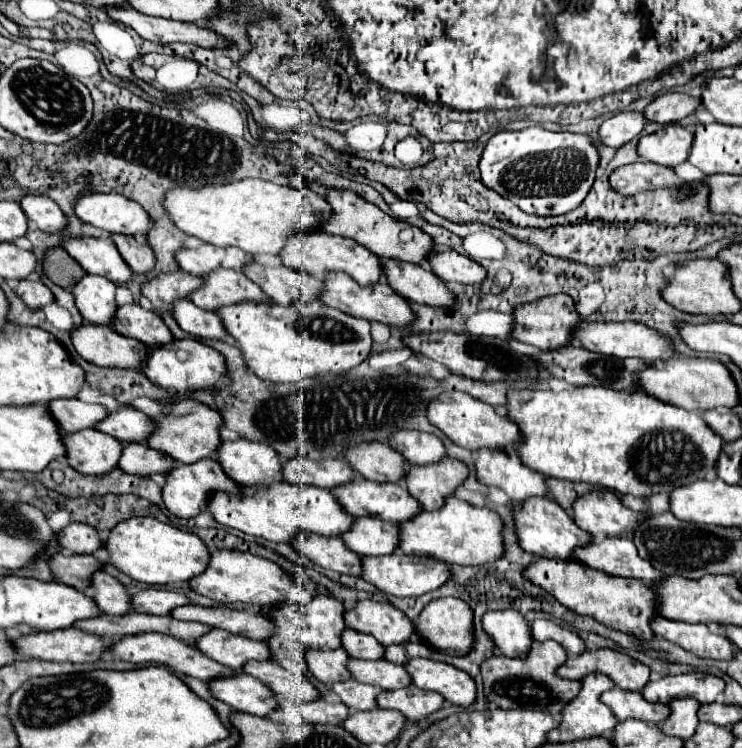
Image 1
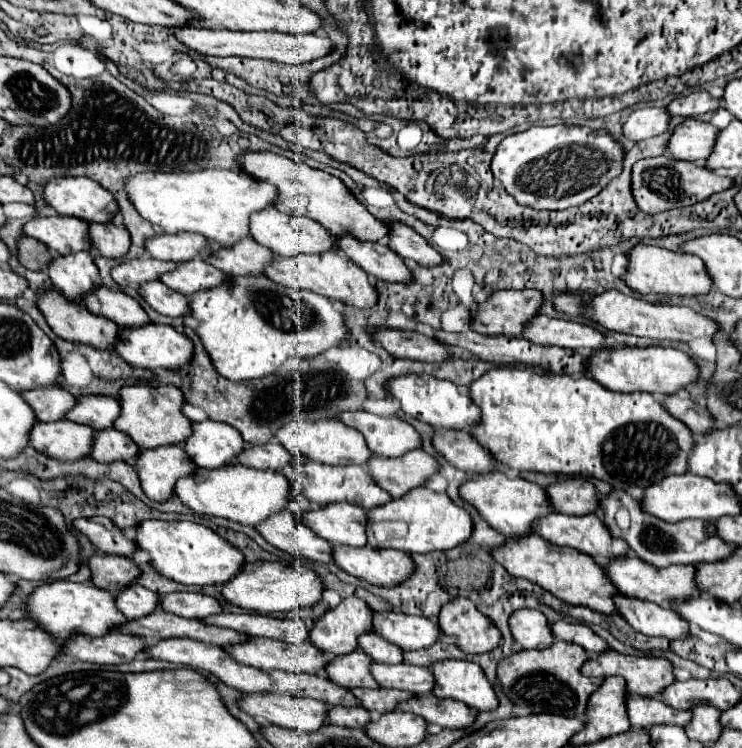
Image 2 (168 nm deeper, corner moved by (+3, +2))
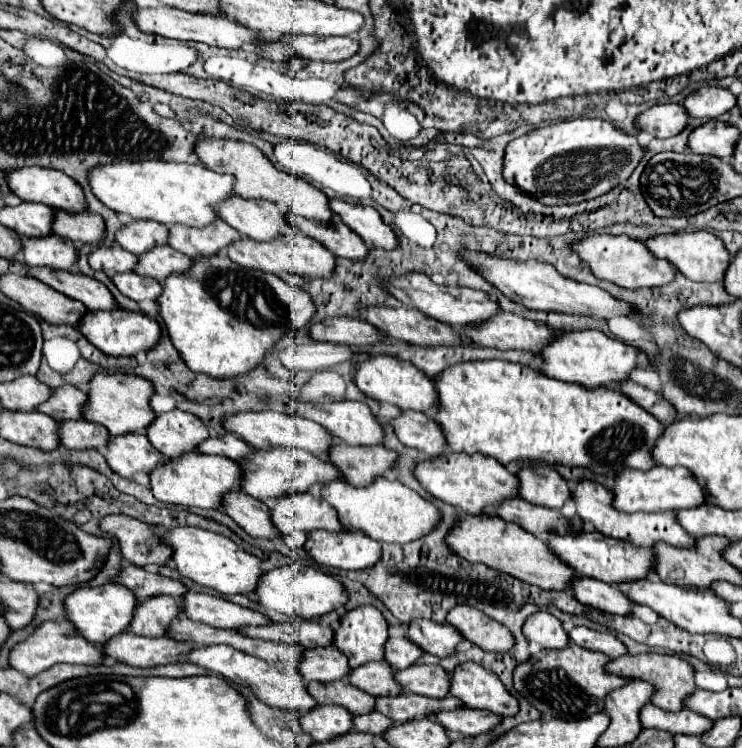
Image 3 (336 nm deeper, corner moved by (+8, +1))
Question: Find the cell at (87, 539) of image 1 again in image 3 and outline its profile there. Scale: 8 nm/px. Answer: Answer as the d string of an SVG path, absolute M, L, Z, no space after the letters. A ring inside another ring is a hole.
M111 514L101 520L99 528L119 542L121 556L135 566L161 566L169 560L169 548L159 544L159 536L153 534L153 526L149 524L141 524L129 516Z

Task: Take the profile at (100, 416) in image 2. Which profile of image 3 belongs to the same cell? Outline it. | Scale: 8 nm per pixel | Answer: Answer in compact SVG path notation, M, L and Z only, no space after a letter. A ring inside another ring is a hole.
M75 386L53 388L53 396L41 404L41 412L55 420L83 420L87 406L87 392Z

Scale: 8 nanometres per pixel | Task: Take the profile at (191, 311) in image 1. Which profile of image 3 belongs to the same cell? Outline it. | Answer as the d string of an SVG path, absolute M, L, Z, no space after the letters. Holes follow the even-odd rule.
M135 272L115 274L111 280L121 290L121 294L129 296L135 302L141 302L141 300L153 300L155 302L155 300L159 300L159 296L163 292L163 286L157 280L137 276Z

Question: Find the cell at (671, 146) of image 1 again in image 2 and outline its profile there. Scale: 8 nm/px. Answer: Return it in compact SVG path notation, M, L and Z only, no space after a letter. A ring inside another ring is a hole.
M686 119L682 125L676 127L668 149L674 159L704 161L710 157L710 151L714 147L714 135L718 131L720 129L710 123L698 119Z

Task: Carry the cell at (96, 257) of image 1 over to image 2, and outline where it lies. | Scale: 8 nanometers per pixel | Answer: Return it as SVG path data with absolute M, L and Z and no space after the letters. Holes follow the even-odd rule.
M36 215L22 227L24 235L42 241L50 251L60 255L76 253L76 251L92 251L88 241L88 223L74 217Z

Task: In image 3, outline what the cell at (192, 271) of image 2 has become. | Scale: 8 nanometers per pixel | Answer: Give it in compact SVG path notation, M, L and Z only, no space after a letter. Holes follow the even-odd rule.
M165 246L165 248L153 248L153 252L139 256L135 272L139 276L165 282L165 278L171 274L179 274L179 272L187 274L191 266L193 266L193 260L189 260L189 256L173 250L171 246Z

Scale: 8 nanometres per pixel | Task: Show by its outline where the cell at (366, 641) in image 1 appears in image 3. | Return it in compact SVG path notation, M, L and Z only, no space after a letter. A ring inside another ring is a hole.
M389 638L385 642L383 650L385 650L385 662L391 664L391 668L395 668L395 670L415 664L415 660L423 654L423 650L417 648L407 638Z

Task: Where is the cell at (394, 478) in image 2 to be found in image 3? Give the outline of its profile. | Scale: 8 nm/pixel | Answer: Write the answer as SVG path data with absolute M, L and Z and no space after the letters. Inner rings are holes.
M335 444L329 452L329 460L341 470L349 484L369 486L379 476L385 476L397 464L399 454L385 446L345 446Z

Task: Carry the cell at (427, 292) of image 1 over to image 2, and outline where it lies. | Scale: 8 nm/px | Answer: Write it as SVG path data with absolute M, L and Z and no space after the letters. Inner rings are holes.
M340 235L334 239L334 243L338 243L338 249L346 253L346 257L350 257L358 267L362 267L370 277L390 283L410 281L410 269L406 267L402 257L394 255L394 251L386 243L360 241L352 235Z

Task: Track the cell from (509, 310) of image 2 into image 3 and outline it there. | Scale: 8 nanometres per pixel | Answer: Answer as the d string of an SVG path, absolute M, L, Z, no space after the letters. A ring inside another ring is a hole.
M407 274L403 278L393 280L393 284L389 284L389 292L403 304L415 306L419 308L425 316L431 316L439 322L451 324L455 328L465 328L471 324L481 324L487 322L489 318L493 318L495 314L501 312L501 306L497 300L493 300L487 292L481 290L471 290L471 288L449 288L449 286L439 286L435 284L429 276L425 274Z

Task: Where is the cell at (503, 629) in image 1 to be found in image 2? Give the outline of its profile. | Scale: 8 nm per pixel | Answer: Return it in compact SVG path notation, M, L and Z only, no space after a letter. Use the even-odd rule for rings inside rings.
M520 609L510 617L510 629L514 641L522 649L546 649L554 643L554 633L550 631L550 621L542 611Z

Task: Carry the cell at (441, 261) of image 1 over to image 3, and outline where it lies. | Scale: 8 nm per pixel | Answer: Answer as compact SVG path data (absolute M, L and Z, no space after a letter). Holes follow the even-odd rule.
M331 198L331 206L333 212L341 218L341 222L353 228L353 232L357 232L369 246L383 250L395 250L399 246L395 230L381 218L381 214L375 208L349 204L337 198Z

